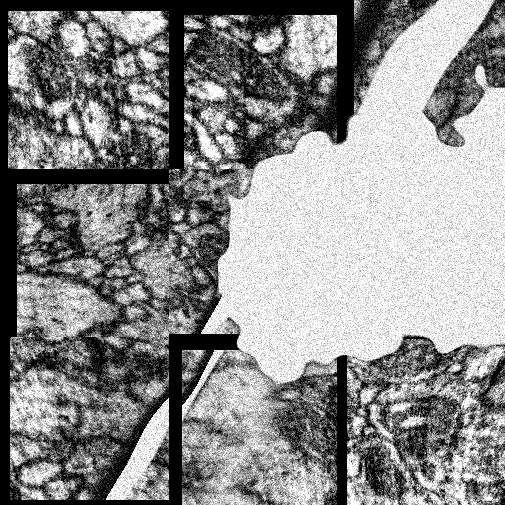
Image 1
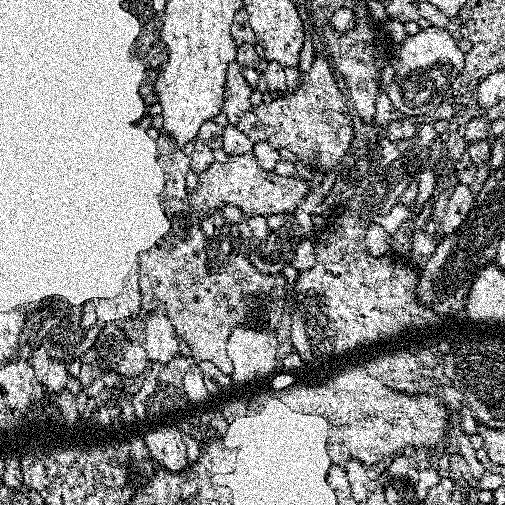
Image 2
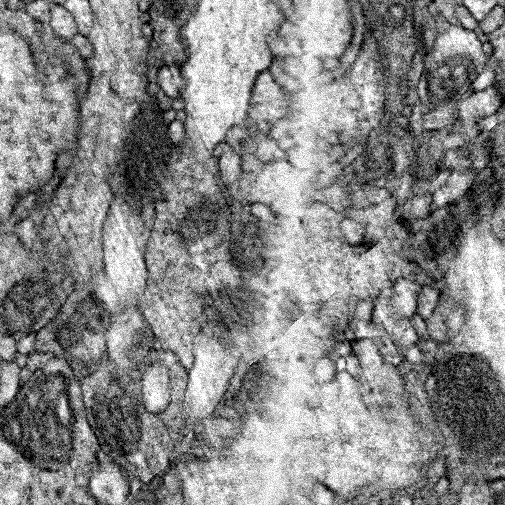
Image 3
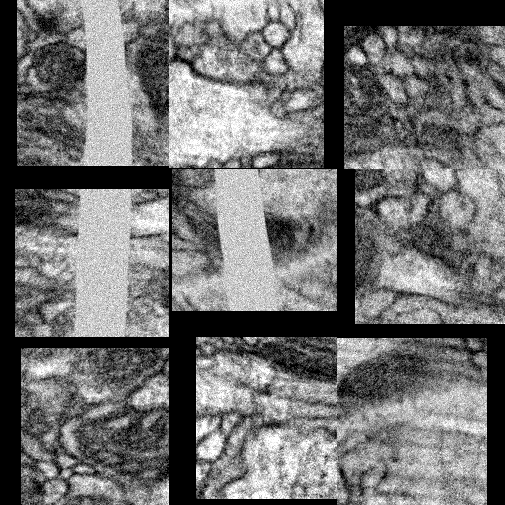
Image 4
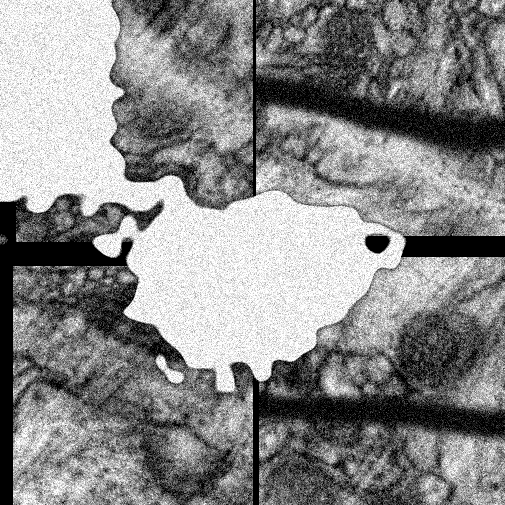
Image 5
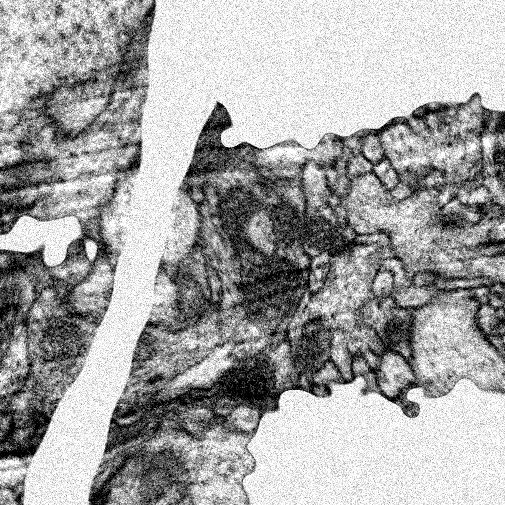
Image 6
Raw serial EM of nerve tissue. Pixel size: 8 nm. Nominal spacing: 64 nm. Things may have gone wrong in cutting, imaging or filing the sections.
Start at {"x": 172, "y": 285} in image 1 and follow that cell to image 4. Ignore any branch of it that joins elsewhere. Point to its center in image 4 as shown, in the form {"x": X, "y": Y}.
{"x": 312, "y": 44}

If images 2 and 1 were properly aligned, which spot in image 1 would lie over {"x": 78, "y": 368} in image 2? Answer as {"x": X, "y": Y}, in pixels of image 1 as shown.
{"x": 353, "y": 431}

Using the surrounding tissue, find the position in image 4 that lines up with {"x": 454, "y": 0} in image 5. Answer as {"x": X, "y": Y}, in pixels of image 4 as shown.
{"x": 444, "y": 37}

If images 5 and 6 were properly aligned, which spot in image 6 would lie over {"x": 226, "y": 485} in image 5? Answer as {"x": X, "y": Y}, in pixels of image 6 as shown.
{"x": 45, "y": 132}

